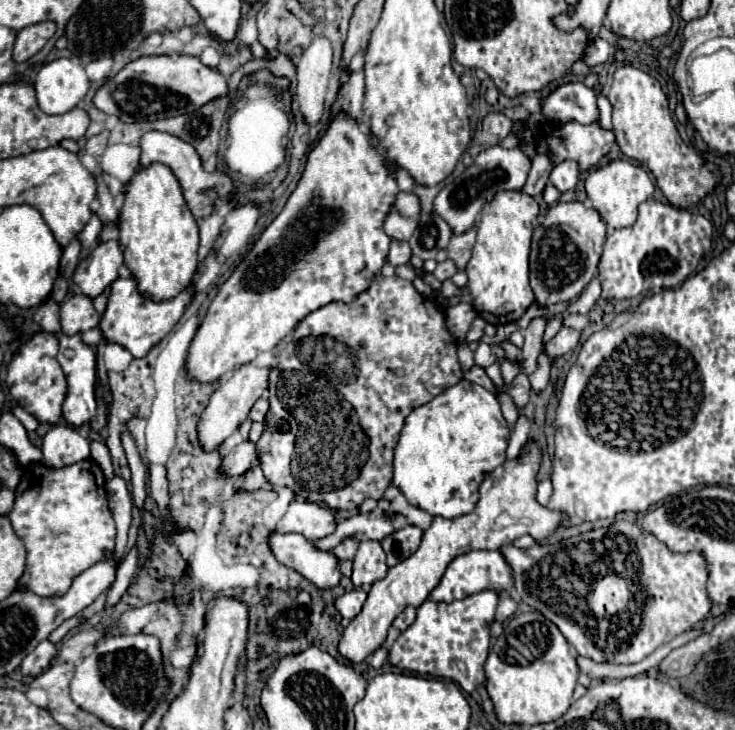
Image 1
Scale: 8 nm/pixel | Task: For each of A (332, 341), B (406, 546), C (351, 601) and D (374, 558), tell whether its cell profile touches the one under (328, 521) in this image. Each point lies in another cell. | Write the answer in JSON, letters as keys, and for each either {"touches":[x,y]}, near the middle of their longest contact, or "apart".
{"A":{"touches":[319,503]},"B":"apart","C":"apart","D":"apart"}

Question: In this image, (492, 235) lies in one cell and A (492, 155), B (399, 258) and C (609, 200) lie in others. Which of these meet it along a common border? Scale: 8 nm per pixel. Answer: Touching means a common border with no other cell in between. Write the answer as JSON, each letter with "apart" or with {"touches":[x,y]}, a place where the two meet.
{"A":{"touches":[492,198]},"B":"apart","C":"apart"}

